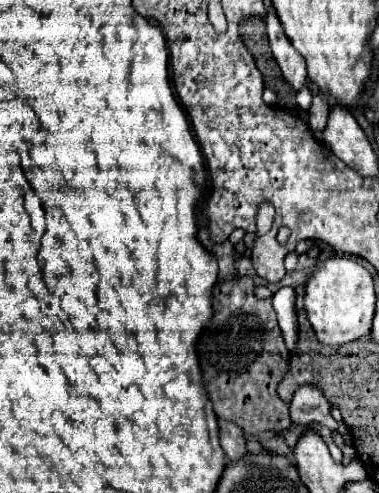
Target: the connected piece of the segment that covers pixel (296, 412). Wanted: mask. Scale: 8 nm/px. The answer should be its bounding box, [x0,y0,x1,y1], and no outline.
[289,384,353,445]

